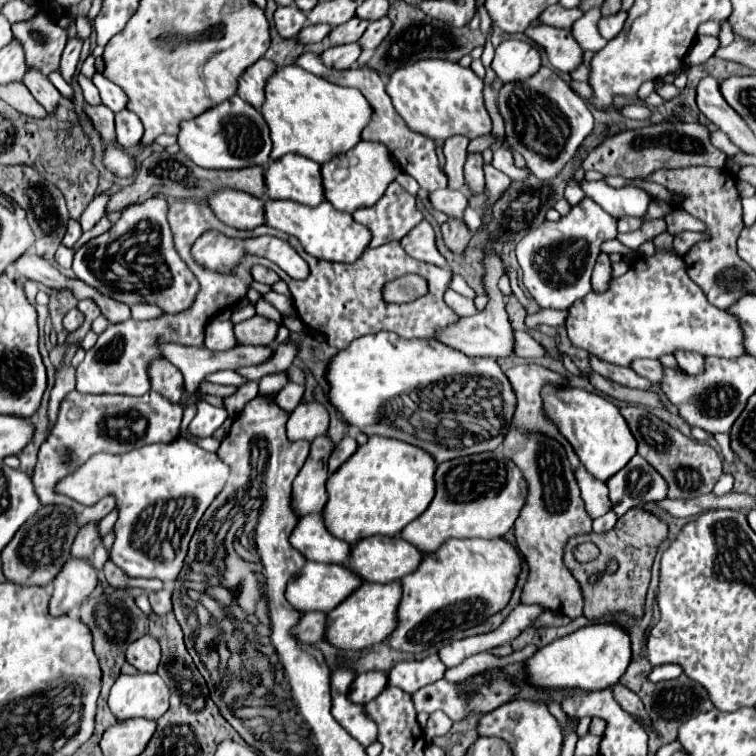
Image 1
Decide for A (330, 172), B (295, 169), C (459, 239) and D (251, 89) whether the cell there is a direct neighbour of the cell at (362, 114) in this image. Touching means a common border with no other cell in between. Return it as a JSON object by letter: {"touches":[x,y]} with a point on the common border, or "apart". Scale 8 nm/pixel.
{"A":{"touches":[340,154]},"B":{"touches":[297,154]},"C":"apart","D":{"touches":[265,87]}}

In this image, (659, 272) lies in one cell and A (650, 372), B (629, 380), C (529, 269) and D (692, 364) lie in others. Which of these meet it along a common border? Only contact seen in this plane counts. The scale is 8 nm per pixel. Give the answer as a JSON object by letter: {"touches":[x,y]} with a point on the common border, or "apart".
{"A":{"touches":[643,357]},"B":{"touches":[607,360]},"C":{"touches":[580,298]},"D":{"touches":[689,350]}}

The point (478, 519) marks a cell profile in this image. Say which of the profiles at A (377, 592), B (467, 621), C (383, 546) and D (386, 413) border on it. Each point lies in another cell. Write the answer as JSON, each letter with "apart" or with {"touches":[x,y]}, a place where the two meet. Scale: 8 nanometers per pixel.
{"A":"apart","B":{"touches":[463,538]},"C":{"touches":[411,544]},"D":{"touches":[468,454]}}

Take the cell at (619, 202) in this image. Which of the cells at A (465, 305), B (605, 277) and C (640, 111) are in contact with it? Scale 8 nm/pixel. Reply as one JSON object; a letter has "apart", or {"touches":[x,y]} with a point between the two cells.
{"A":"apart","B":"apart","C":"apart"}

